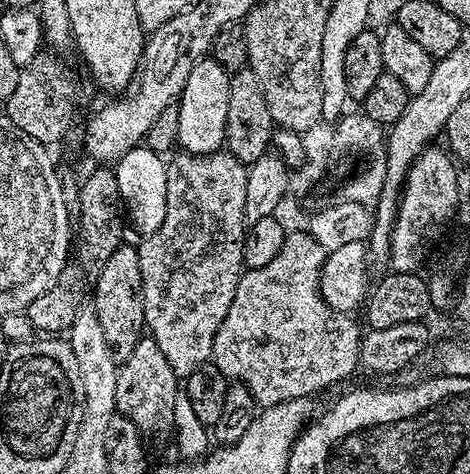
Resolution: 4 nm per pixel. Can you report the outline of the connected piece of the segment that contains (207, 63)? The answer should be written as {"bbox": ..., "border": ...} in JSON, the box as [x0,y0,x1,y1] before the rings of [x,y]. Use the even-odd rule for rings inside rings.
{"bbox":[177,58,231,154],"border":[[[214,58],[199,60],[189,73],[183,93],[177,99],[178,147],[184,152],[209,154],[218,152],[225,144],[225,117],[229,115],[229,82],[231,73],[225,71]]]}

